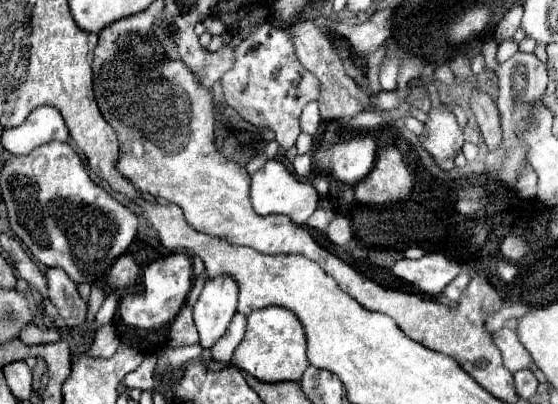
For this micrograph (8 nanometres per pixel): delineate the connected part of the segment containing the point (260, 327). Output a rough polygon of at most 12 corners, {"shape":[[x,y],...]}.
{"shape":[[255,310],[231,366],[299,382],[309,362],[299,320]]}

